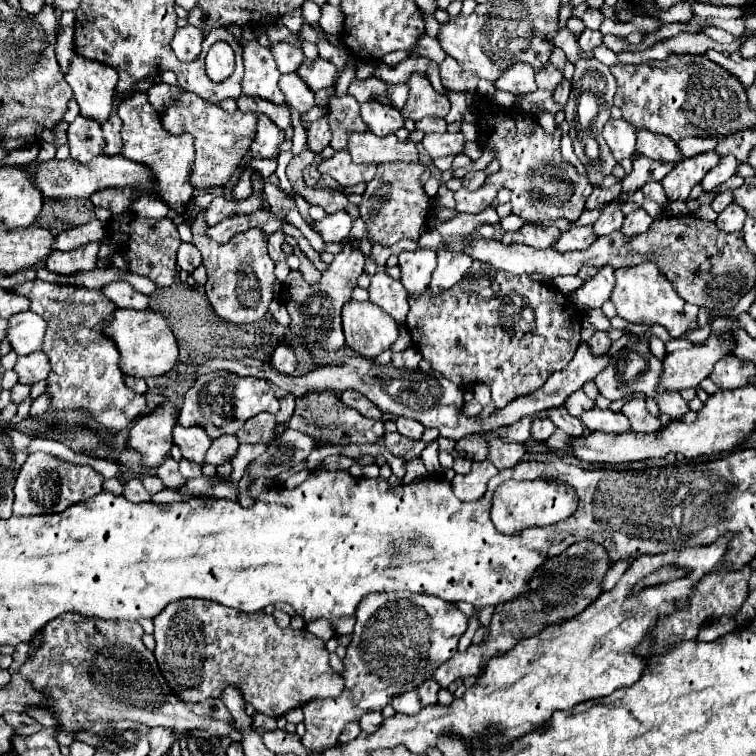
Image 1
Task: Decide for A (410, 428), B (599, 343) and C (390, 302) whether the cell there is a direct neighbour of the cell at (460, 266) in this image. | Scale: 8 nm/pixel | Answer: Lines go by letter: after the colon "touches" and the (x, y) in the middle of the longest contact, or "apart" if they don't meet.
A: apart
B: apart
C: apart

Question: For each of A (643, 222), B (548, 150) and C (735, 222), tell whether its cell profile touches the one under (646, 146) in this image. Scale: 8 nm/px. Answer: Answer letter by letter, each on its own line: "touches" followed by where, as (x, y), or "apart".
A: apart
B: apart
C: apart

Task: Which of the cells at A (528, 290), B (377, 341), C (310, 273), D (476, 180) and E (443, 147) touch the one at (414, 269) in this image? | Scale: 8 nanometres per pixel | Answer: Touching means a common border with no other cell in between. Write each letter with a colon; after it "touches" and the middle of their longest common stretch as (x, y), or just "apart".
A: touches (418, 293)
B: apart
C: apart
D: apart
E: apart

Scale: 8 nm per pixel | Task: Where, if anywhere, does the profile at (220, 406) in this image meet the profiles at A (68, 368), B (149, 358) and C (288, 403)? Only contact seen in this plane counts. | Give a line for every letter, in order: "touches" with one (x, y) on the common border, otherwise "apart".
A: apart
B: apart
C: touches (279, 405)

